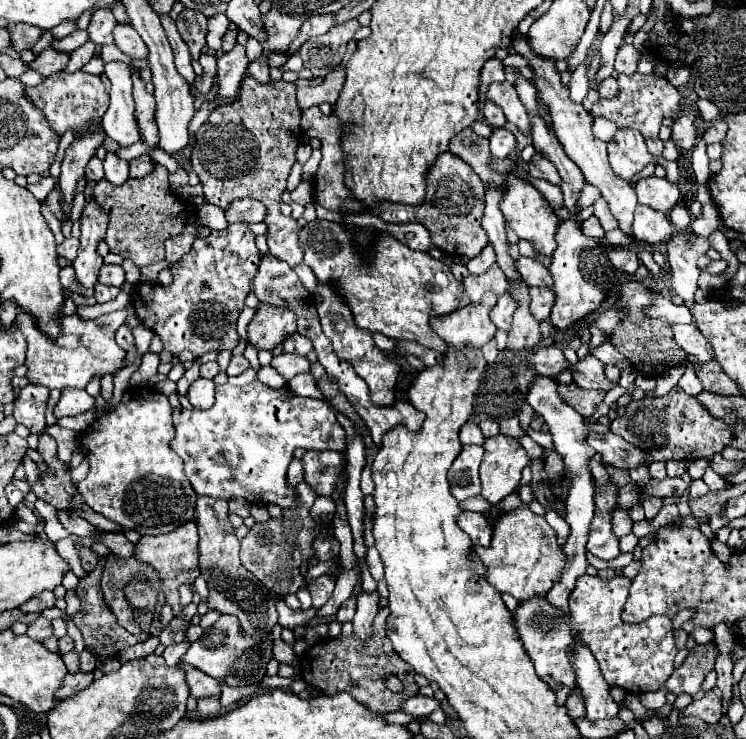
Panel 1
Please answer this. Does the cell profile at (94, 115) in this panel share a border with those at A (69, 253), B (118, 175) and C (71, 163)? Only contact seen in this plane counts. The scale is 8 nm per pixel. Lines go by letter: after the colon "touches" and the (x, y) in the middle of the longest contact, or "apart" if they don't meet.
A: apart
B: apart
C: touches (84, 135)

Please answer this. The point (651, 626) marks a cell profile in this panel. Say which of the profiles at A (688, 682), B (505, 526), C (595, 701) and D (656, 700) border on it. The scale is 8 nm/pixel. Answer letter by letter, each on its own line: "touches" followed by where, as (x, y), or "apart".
A: touches (669, 676)
B: touches (532, 597)
C: touches (593, 657)
D: touches (651, 691)

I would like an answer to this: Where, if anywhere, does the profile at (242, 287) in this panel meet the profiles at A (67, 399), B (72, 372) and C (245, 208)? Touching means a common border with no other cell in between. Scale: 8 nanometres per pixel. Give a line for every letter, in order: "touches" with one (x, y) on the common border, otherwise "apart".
A: apart
B: touches (133, 305)
C: touches (239, 222)

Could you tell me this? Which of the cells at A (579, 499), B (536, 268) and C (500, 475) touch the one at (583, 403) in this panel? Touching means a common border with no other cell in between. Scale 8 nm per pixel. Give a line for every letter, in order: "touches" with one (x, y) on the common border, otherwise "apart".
A: touches (567, 403)
B: apart
C: apart

